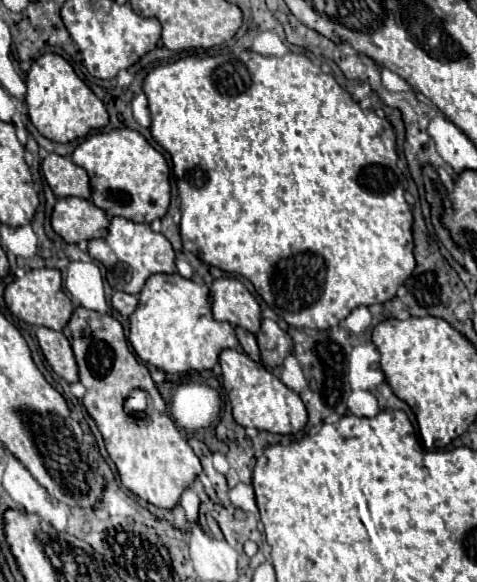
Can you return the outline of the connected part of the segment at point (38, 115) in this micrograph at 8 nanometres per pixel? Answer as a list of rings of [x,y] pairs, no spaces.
[[[43,54],[33,60],[33,66],[27,74],[25,102],[33,126],[53,142],[73,142],[109,124],[109,114],[103,102],[59,54]]]

